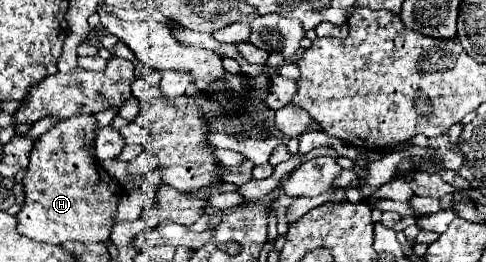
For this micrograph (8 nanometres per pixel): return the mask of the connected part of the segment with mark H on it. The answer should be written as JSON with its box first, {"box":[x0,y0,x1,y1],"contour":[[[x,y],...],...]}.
{"box":[17,115,123,245],"contour":[[[75,115],[71,119],[59,121],[47,133],[39,137],[35,149],[29,155],[27,175],[23,177],[25,187],[25,203],[17,217],[17,231],[29,239],[63,245],[65,241],[79,241],[79,243],[105,243],[111,237],[115,225],[117,205],[123,197],[123,187],[117,179],[113,179],[95,157],[95,137],[97,137],[97,119],[95,115]]]}

